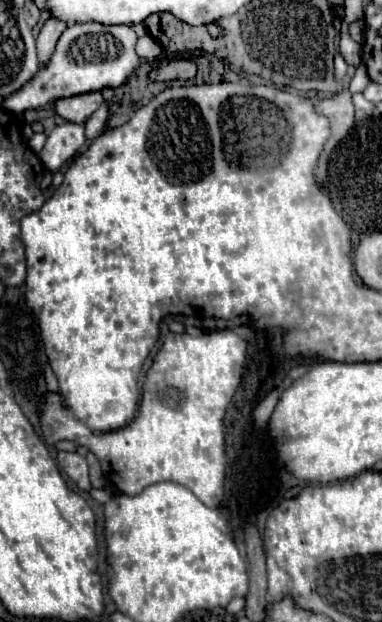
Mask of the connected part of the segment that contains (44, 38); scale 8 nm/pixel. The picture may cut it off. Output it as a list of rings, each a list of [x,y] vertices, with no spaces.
[[[48,17],[48,19],[46,19],[46,23],[44,23],[44,25],[42,25],[42,29],[40,29],[38,45],[36,45],[40,63],[46,63],[46,61],[48,61],[48,57],[54,53],[56,41],[58,41],[58,37],[62,35],[62,31],[64,31],[66,27],[68,27],[68,25],[66,25],[64,21],[56,19],[56,17]]]

